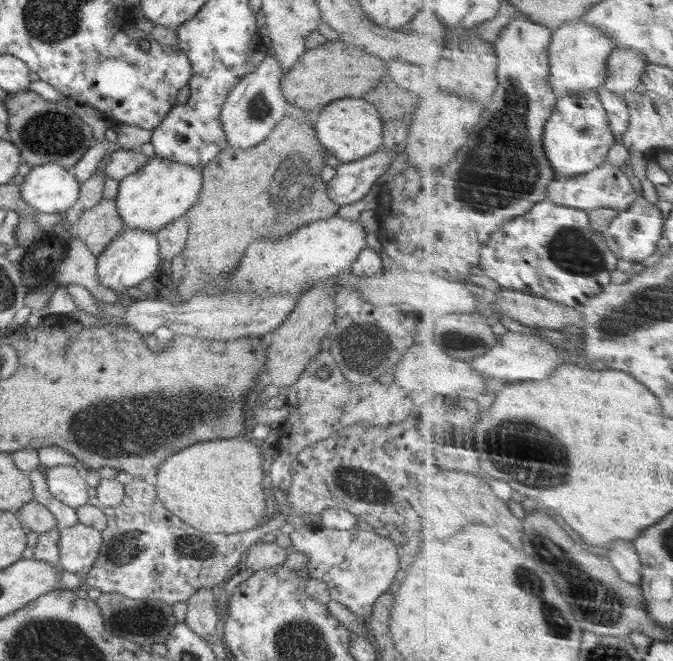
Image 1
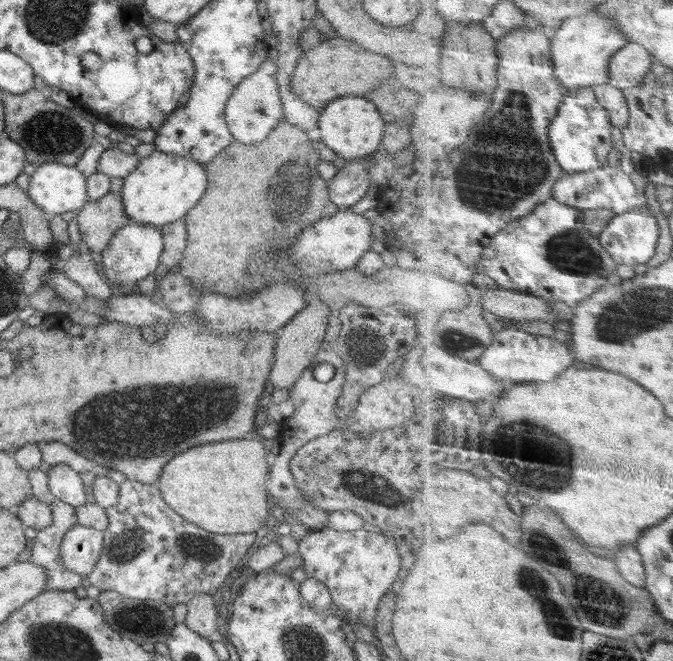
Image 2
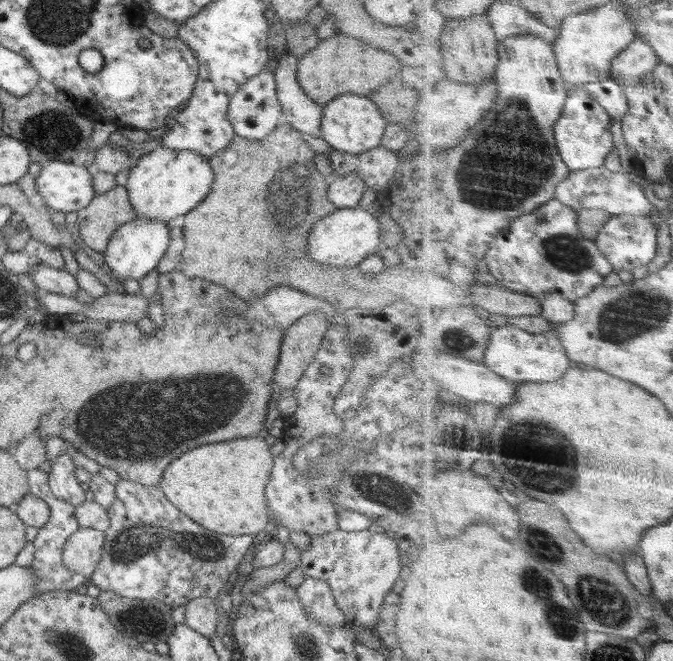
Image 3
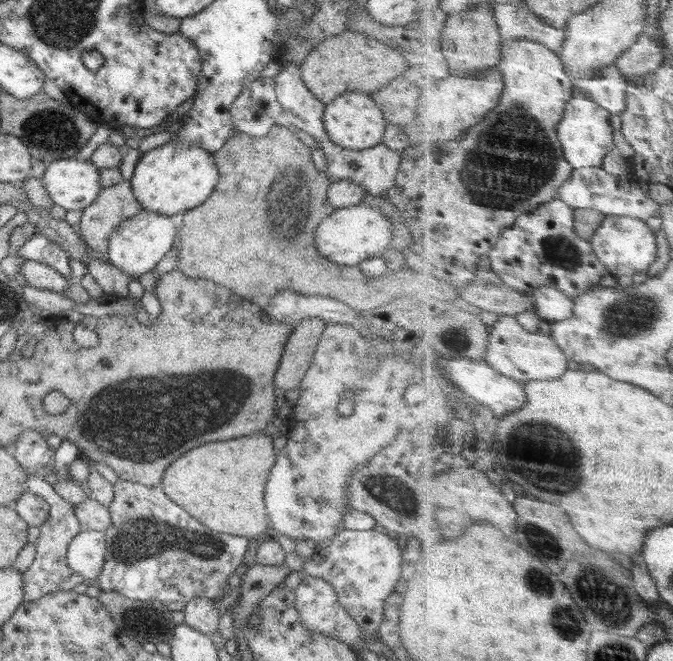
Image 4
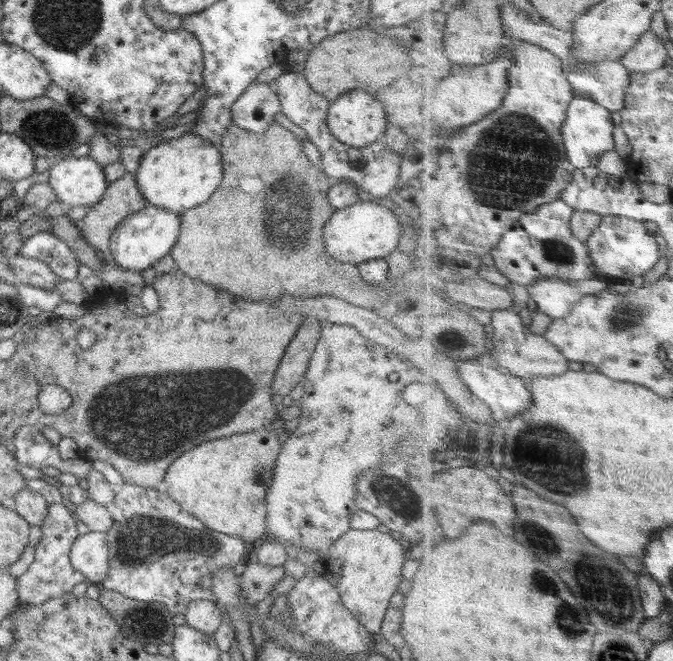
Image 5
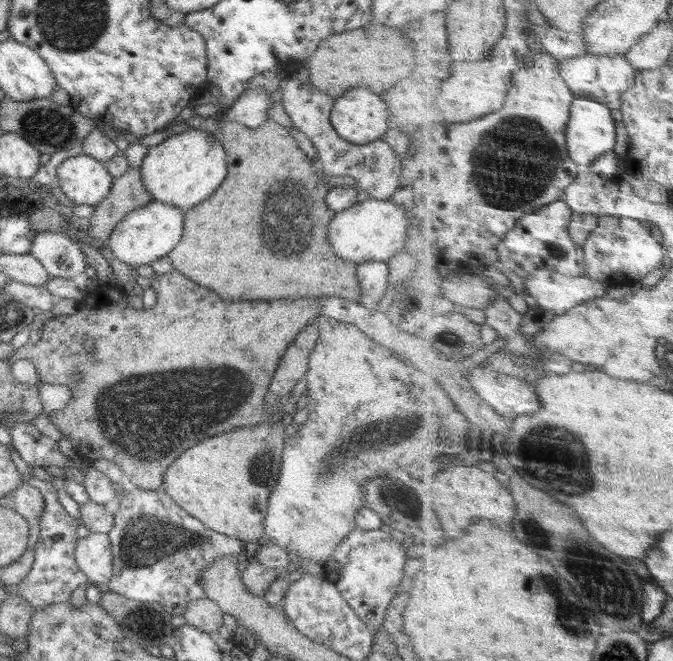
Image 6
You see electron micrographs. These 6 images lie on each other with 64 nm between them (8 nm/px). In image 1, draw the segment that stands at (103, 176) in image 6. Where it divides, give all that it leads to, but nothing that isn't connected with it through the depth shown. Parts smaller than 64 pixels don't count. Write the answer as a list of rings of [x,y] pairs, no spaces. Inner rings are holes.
[[[58,164],[32,167],[19,186],[22,198],[38,213],[60,213],[78,206],[81,184]]]

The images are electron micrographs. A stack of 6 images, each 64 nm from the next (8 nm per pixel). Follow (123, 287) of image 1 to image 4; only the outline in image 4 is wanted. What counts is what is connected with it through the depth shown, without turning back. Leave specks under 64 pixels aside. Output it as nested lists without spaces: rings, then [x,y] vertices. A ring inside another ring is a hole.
[[[143,210],[125,219],[109,238],[108,255],[106,260],[119,268],[124,274],[140,277],[150,272],[160,262],[160,259],[175,246],[178,228],[170,219],[170,216],[156,214]]]

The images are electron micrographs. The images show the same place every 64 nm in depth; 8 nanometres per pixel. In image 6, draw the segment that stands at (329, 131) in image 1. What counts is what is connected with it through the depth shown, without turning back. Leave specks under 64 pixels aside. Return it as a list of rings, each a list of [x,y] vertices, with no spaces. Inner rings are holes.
[[[363,87],[349,89],[334,100],[329,119],[334,130],[354,144],[382,139],[392,125],[388,120],[388,106]]]

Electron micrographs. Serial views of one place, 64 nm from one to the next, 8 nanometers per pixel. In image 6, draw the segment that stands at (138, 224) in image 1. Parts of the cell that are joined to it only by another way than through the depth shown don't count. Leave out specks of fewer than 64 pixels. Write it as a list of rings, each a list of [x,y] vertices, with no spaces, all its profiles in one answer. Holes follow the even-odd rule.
[[[190,129],[176,135],[169,133],[166,140],[160,144],[149,147],[141,165],[142,179],[145,189],[151,194],[153,200],[171,204],[182,211],[187,211],[192,206],[200,204],[222,184],[228,175],[226,151],[220,140],[215,138],[214,133],[200,129]]]

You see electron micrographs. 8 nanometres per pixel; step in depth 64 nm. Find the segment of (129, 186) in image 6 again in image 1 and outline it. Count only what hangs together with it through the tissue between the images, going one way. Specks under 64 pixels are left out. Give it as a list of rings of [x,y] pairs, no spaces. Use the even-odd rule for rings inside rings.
[[[104,198],[96,206],[82,209],[76,223],[78,238],[94,256],[98,256],[124,229],[114,198]]]

